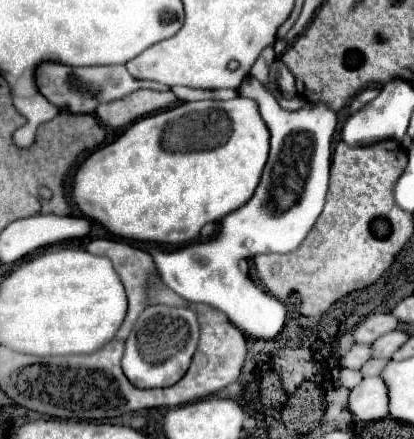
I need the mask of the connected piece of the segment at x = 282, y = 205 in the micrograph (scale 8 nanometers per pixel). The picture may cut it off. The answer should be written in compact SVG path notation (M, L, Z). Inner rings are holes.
M255 80L259 110L271 130L271 152L265 164L261 182L253 198L227 214L219 222L217 234L207 242L195 242L185 248L165 252L151 248L149 254L163 282L187 302L209 304L233 318L235 326L255 338L273 338L285 322L285 308L277 298L269 298L269 308L259 308L259 296L233 294L233 280L239 276L239 260L249 260L259 254L289 254L299 248L315 220L319 218L331 164L331 136L337 126L337 114L325 102L307 102L299 110L285 110L275 102L275 96L265 92Z

